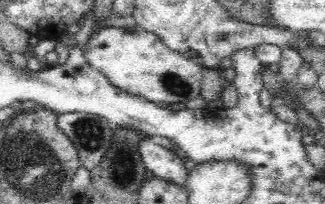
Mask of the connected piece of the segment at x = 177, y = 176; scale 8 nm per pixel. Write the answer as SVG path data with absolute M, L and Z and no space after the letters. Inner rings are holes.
M146 138L139 144L141 161L145 168L153 172L157 178L172 182L175 186L184 188L188 172L184 158L179 151L173 152L155 144L152 138Z

